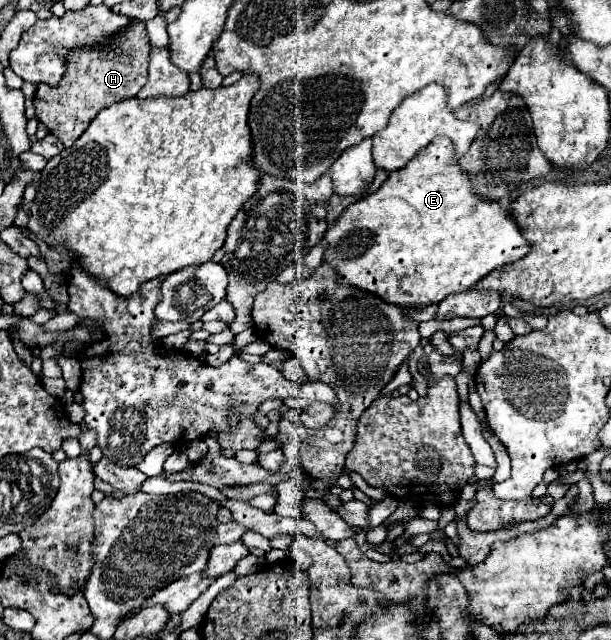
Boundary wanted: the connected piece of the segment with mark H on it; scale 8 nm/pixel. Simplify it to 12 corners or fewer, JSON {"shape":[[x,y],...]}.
{"shape":[[145,24],[103,55],[71,54],[57,88],[37,88],[37,120],[71,148],[147,82]]}

